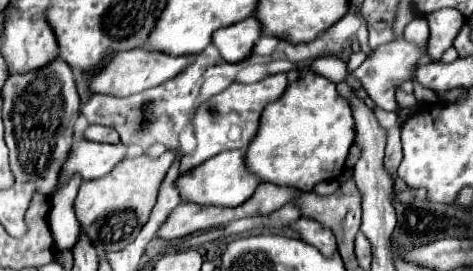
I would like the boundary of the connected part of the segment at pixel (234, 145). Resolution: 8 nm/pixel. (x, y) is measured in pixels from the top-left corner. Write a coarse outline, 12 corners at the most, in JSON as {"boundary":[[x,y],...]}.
{"boundary":[[285,73],[231,83],[193,117],[197,147],[181,173],[249,147]]}

